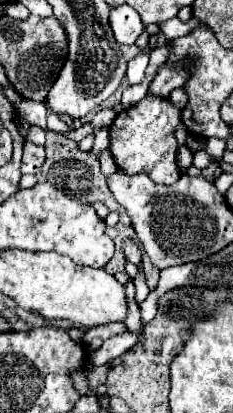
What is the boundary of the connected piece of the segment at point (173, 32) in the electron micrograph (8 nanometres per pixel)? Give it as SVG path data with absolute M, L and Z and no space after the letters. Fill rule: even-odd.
M174 17L174 19L166 21L166 25L158 25L158 27L166 35L166 39L172 41L172 39L178 39L178 37L188 35L192 29L196 29L196 25L202 25L202 21L198 21L196 17L192 19L192 23L182 23L178 17Z

